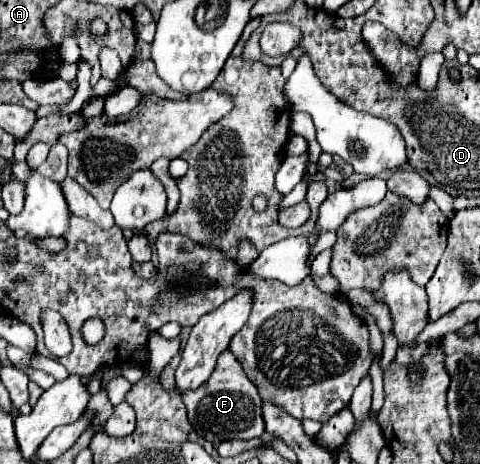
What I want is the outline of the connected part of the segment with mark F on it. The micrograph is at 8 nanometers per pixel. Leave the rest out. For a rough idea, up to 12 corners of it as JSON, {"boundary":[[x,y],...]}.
{"boundary":[[229,350],[181,396],[209,442],[265,432],[259,392]]}

